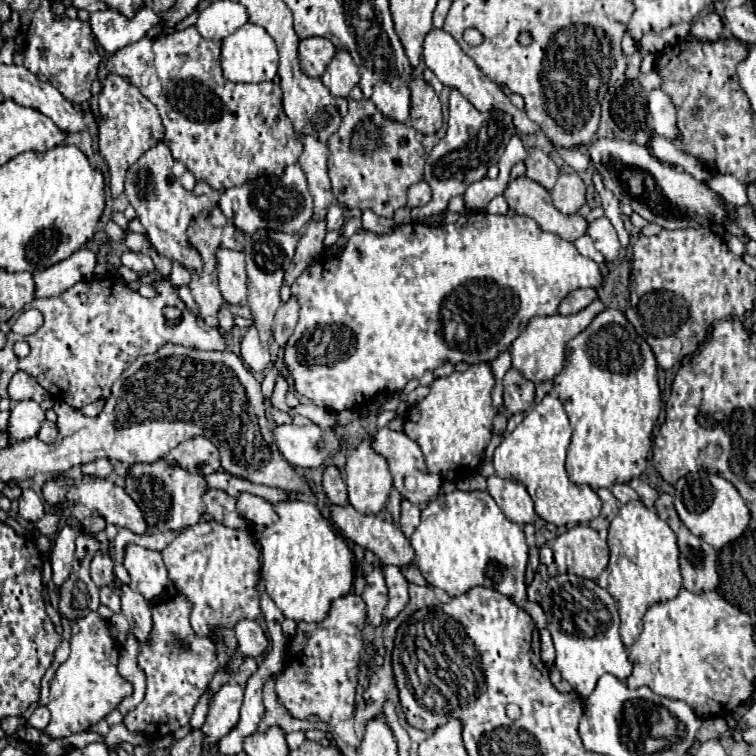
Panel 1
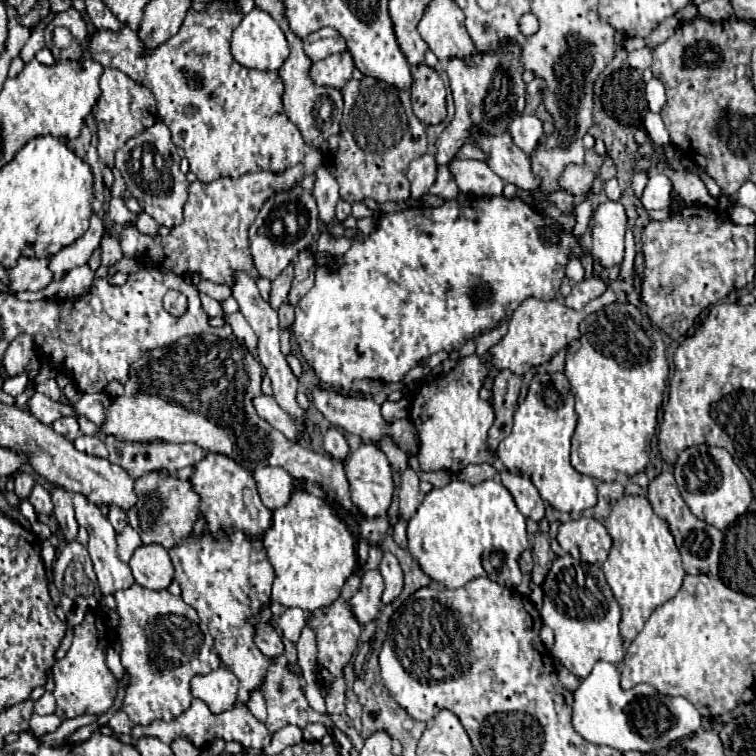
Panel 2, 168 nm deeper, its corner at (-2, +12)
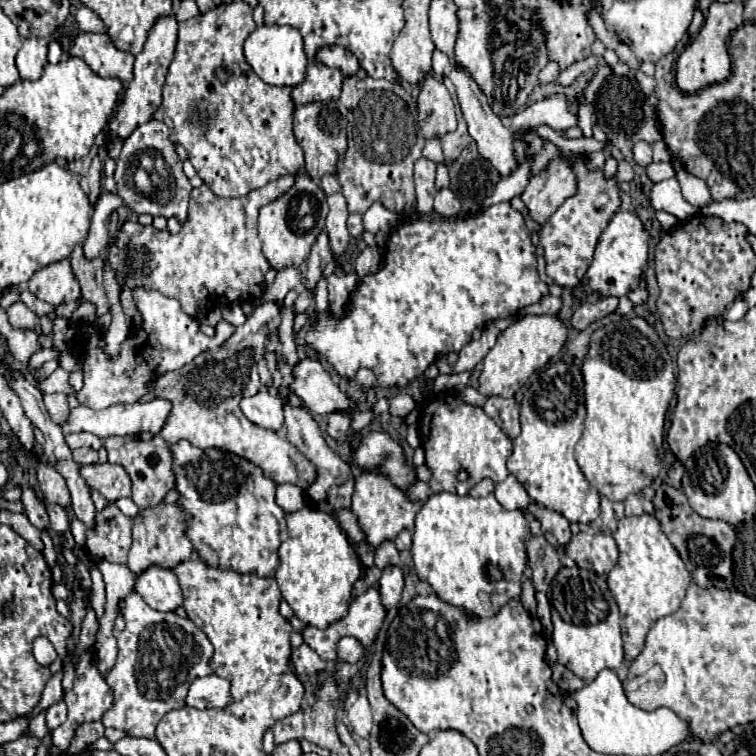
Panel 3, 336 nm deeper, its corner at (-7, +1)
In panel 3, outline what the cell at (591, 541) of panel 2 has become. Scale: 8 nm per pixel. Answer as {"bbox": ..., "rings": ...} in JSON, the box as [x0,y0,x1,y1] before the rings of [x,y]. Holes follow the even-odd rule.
{"bbox":[565,532,617,575],"rings":[[[580,532],[565,545],[565,553],[580,569],[595,569],[597,575],[605,575],[617,563],[617,545],[611,535]]]}

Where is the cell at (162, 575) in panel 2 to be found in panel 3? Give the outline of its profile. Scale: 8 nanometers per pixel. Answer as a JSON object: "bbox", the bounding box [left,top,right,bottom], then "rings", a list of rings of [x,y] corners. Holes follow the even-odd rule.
{"bbox":[135,565,183,611],"rings":[[[151,565],[141,575],[137,575],[135,591],[149,607],[157,611],[175,611],[183,603],[177,575],[171,569],[159,565]]]}

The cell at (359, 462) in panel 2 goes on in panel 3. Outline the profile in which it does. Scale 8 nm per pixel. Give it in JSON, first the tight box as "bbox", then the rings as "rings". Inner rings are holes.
{"bbox":[351,469,419,547],"rings":[[[365,469],[361,475],[355,479],[355,493],[353,493],[353,505],[351,511],[357,515],[361,529],[367,535],[367,543],[377,547],[387,539],[395,539],[399,531],[403,529],[413,529],[413,521],[417,515],[419,505],[411,503],[405,499],[403,491],[395,487],[387,475],[379,471]]]}

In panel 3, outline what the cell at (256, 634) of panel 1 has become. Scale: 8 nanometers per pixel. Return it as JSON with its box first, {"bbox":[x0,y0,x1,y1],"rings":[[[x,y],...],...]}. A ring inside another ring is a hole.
{"bbox":[290,643,325,675],"rings":[[[305,643],[298,648],[292,648],[290,660],[299,675],[313,675],[325,669],[325,661],[321,661],[321,657]]]}

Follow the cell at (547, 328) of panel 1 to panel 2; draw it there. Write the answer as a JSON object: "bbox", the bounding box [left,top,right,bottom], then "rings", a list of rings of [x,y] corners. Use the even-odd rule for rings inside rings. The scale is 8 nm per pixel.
{"bbox":[490,290,616,376],"rings":[[[606,290],[600,298],[592,300],[590,304],[586,304],[580,312],[564,306],[560,300],[538,300],[538,298],[526,298],[518,310],[512,314],[510,318],[510,328],[508,334],[490,348],[490,356],[492,356],[492,364],[498,370],[512,370],[516,376],[522,376],[524,372],[528,372],[528,364],[530,366],[540,366],[544,362],[548,362],[560,348],[568,346],[570,342],[580,338],[578,332],[578,324],[592,312],[602,310],[604,306],[616,302],[616,294],[614,290]]]}

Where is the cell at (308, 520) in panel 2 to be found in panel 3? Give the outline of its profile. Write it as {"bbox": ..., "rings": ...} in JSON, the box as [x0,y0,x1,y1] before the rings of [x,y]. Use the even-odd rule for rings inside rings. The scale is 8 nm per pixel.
{"bbox":[275,507,361,629],"rings":[[[305,507],[287,515],[289,537],[279,547],[279,567],[275,579],[283,599],[305,625],[325,629],[339,621],[349,607],[353,583],[361,577],[361,561],[355,545],[339,527],[335,515]]]}

